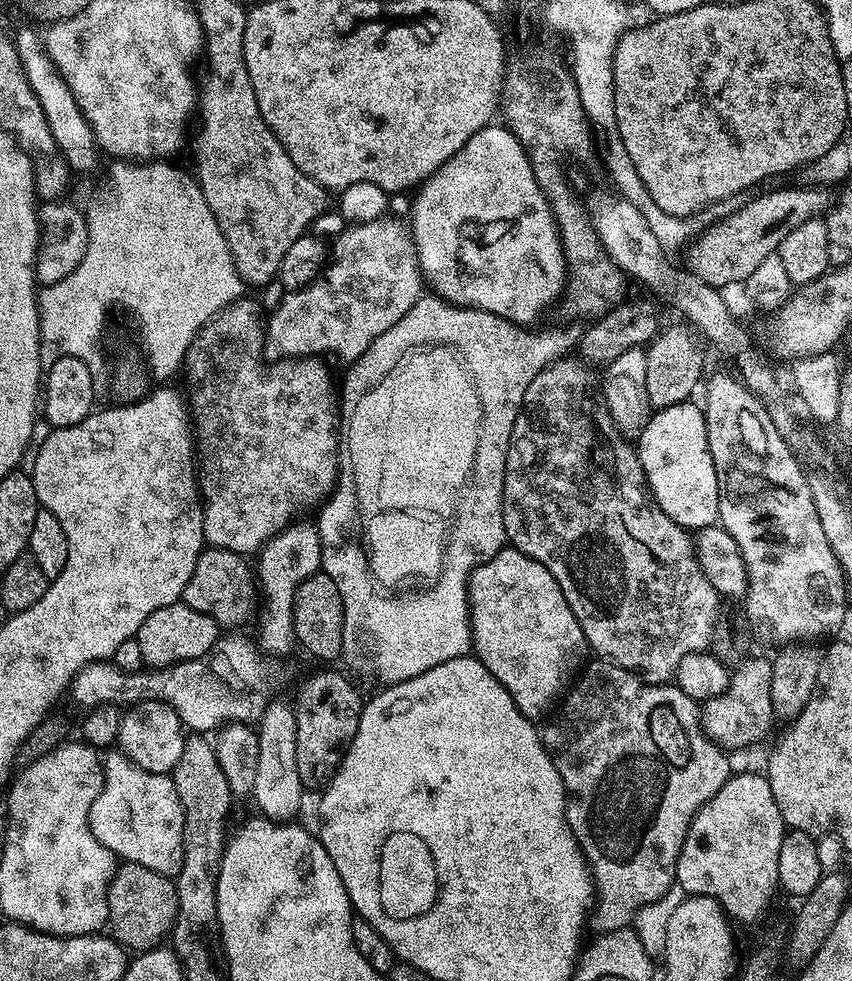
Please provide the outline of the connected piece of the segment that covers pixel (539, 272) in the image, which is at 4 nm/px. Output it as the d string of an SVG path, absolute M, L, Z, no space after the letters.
M493 122L488 127L478 130L458 154L454 154L446 163L434 173L423 185L422 192L414 196L411 201L410 230L416 242L416 252L420 258L420 269L424 273L431 291L441 296L449 304L458 304L466 308L479 308L490 314L498 314L512 324L532 326L536 319L555 302L560 296L560 291L566 288L566 259L564 256L564 243L560 240L560 229L556 225L556 215L552 213L552 206L534 176L532 163L522 146L522 142L512 133L511 128Z

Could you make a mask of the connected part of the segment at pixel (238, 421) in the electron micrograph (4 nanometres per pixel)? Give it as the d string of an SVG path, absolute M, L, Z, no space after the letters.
M241 298L236 301L236 303L231 304L229 308L224 308L219 315L215 316L209 324L203 328L198 335L194 338L194 342L190 346L190 350L186 354L184 363L182 365L183 375L188 375L188 392L186 391L187 399L190 401L190 419L194 425L194 443L196 445L196 454L198 457L198 483L200 485L200 494L204 501L204 538L205 541L213 548L225 548L231 552L239 552L241 554L251 554L259 553L260 549L264 547L265 542L270 538L274 538L283 528L288 527L288 525L293 521L294 516L292 514L295 512L296 507L299 504L308 504L311 500L316 500L315 502L320 502L325 499L331 493L335 482L336 474L338 471L338 388L337 385L332 385L332 376L328 373L327 368L323 365L325 364L321 359L318 358L292 358L287 362L272 362L276 364L267 364L264 361L264 356L266 357L266 332L262 327L262 316L260 320L260 308L255 304L254 301L248 300L249 298Z

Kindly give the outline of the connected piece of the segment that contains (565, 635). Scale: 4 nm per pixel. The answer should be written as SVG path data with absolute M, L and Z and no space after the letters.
M506 546L490 562L472 569L468 597L476 659L502 682L522 715L537 718L573 683L588 648L562 586L554 582L554 574L542 562Z

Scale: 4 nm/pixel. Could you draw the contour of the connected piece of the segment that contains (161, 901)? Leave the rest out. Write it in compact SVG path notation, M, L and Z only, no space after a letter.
M127 862L121 863L112 874L112 880L108 883L108 922L110 935L117 944L133 953L149 952L157 947L160 940L169 935L172 923L178 910L178 898L176 897L176 885L169 877L158 874L154 870L146 870L146 866L138 866Z

